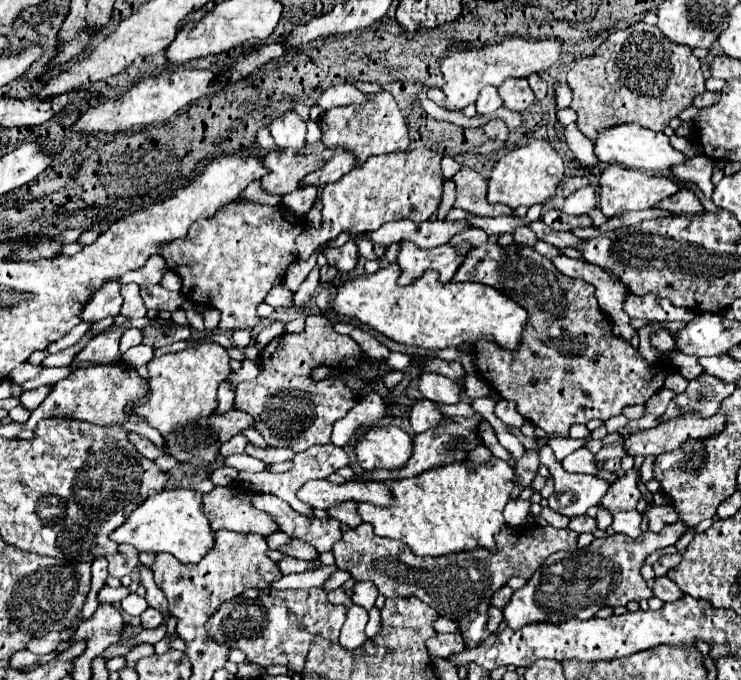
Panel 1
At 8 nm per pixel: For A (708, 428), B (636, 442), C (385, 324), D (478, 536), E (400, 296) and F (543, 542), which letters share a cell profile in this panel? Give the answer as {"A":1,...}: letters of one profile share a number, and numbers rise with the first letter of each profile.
{"A":1,"B":1,"C":2,"D":3,"E":2,"F":4}

